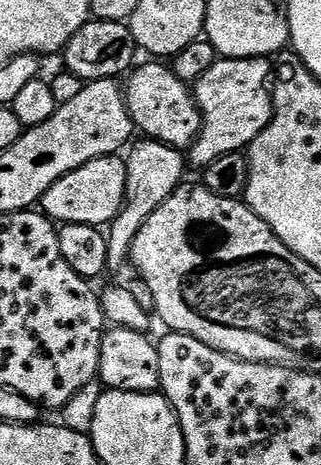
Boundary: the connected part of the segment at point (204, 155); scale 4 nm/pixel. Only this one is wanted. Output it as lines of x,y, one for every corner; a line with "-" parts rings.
229,58
217,59
205,75
195,82
193,86
193,96
199,105
199,114
203,116
203,126
199,132
199,137
189,150
189,161
202,171
211,165
221,155
229,155
246,150
265,131
265,127
271,121
275,113
275,102
273,100
273,65
268,58

